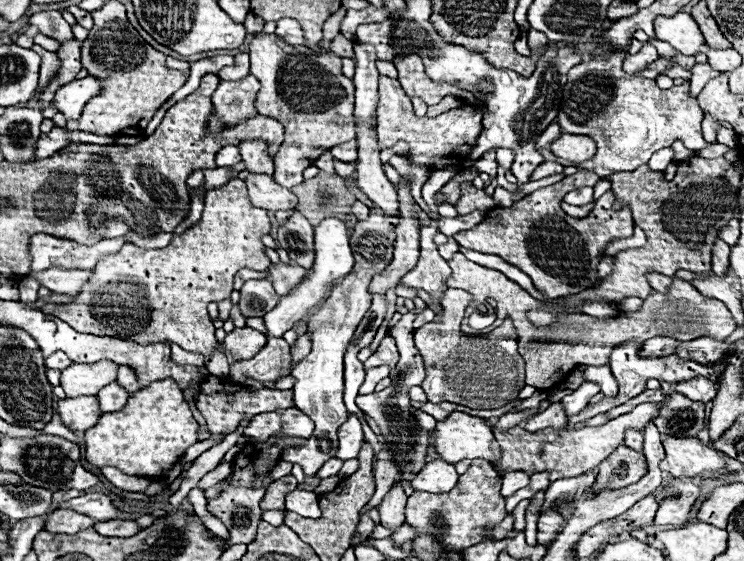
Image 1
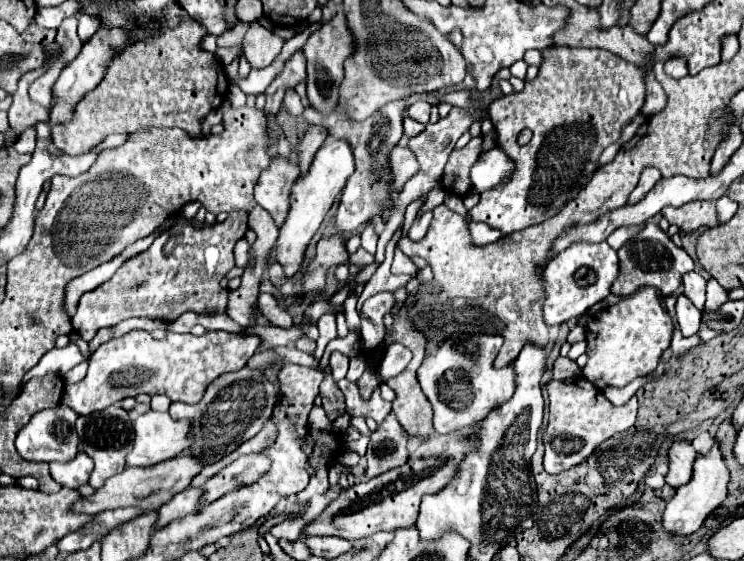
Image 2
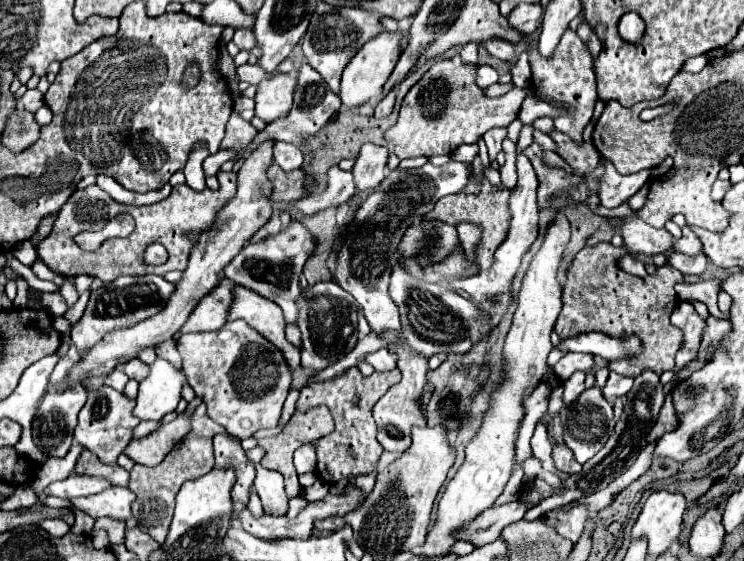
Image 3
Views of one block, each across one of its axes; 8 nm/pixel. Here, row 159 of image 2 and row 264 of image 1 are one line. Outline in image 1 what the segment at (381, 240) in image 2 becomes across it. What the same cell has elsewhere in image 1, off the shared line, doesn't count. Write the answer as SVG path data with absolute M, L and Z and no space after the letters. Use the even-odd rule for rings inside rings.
M430 214L434 220L430 226L422 226L422 240L420 240L420 260L414 270L410 270L406 276L402 276L400 284L402 286L412 286L412 288L422 288L426 290L436 304L440 304L442 292L448 288L446 280L450 278L452 270L448 262L438 254L438 248L434 244L434 234L438 232L436 226L436 216Z

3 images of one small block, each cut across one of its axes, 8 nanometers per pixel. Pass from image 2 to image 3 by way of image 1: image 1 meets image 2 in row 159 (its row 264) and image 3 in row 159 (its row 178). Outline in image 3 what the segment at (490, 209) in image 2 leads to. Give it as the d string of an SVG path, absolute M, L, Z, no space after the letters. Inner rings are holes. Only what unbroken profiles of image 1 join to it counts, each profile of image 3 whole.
M550 130L548 136L556 142L556 154L562 156L564 162L572 168L572 174L586 174L600 162L600 154L593 142L584 142L576 148L576 144L558 130Z

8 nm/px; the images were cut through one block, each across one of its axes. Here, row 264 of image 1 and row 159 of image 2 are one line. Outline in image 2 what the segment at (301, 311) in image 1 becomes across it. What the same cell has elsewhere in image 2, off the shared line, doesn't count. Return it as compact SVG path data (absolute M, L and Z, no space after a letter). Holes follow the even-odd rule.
M328 140L322 144L322 148L316 152L310 170L294 182L290 190L290 212L286 222L280 226L280 236L276 240L276 246L272 248L272 254L268 256L270 260L278 262L284 268L284 278L292 278L304 262L306 256L306 246L310 244L312 236L320 228L324 216L336 202L338 194L346 186L348 176L354 172L354 158L350 152L350 146L344 140Z

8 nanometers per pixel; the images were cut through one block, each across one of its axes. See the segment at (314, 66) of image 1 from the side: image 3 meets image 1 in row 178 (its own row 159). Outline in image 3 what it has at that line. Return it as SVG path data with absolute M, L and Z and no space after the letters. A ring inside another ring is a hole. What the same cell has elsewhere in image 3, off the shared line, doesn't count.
M276 142L276 146L274 146L274 162L286 172L296 170L296 168L302 166L302 152L292 144Z

